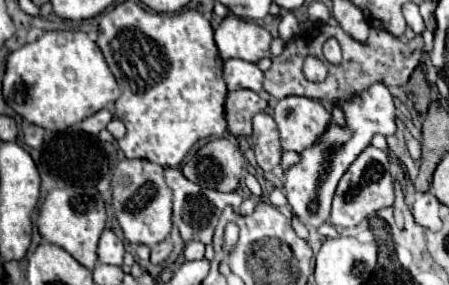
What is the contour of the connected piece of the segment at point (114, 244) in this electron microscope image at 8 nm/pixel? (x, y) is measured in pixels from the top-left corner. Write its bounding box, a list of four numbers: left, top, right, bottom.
[98,230,124,266]

